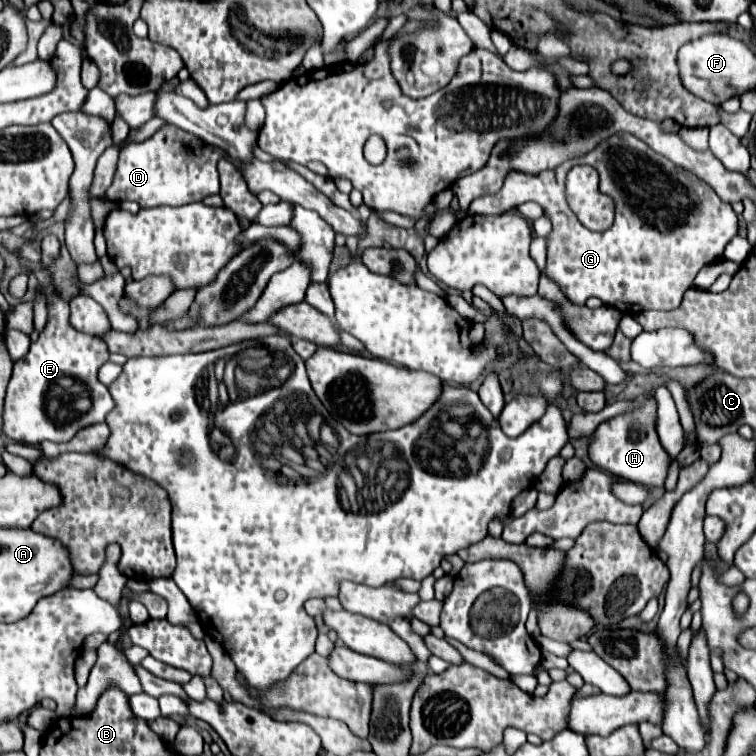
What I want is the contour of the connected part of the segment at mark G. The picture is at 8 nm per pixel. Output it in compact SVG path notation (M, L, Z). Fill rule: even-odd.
M629 133L613 135L607 141L599 143L595 151L587 153L585 157L571 159L551 171L543 171L537 175L509 173L509 179L505 179L501 191L493 195L493 207L485 207L485 215L501 215L515 205L527 201L539 203L553 223L553 231L547 237L549 249L545 275L559 285L559 289L563 291L563 295L567 295L567 299L571 299L571 303L583 305L589 297L599 297L605 305L611 305L625 315L637 315L639 311L647 309L669 311L679 307L683 293L693 287L693 279L699 269L719 261L723 257L725 245L737 235L737 215L729 203L723 203L717 193L697 175L673 165L669 159L651 151L643 141ZM581 163L597 169L599 191L613 197L615 201L615 223L603 233L595 233L583 227L567 203L565 177L573 165Z

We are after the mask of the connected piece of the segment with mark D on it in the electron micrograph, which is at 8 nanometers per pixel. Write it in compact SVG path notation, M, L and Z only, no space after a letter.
M163 125L143 143L131 143L121 149L113 183L105 195L115 203L125 199L137 201L141 207L181 207L203 201L217 193L217 161L227 157L227 151L219 147L211 147L209 143L205 145L195 135L175 125Z

